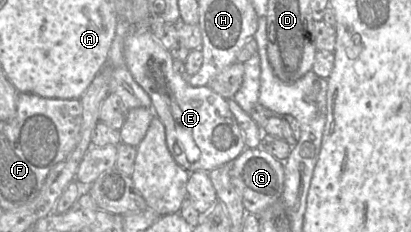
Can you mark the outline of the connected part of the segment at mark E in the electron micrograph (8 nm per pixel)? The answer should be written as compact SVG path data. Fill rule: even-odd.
M133 29L124 40L124 59L134 80L147 92L152 101L152 110L165 127L166 143L175 162L189 172L210 172L215 168L230 165L245 149L243 134L230 110L228 100L208 86L193 87L173 69L170 51L165 49L149 30Z

